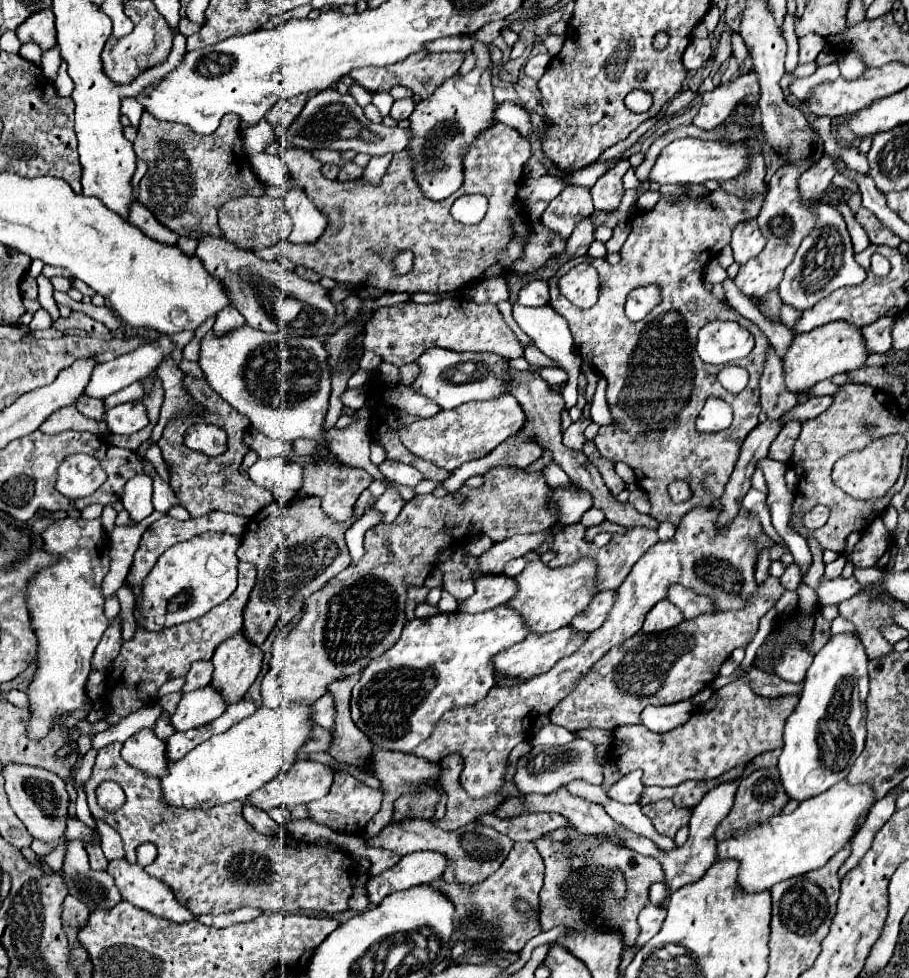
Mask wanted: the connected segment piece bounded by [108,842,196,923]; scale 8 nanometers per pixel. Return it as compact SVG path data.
M144 843L137 849L137 863L128 865L124 859L114 859L110 861L108 865L108 873L114 877L116 881L116 887L120 889L122 893L122 899L152 913L154 917L160 917L160 919L168 919L168 921L174 921L174 923L186 923L186 921L194 921L196 915L192 915L188 909L184 909L176 899L174 899L174 893L172 889L168 889L168 885L164 885L162 881L156 881L154 877L148 877L144 873L144 866L150 864L156 858L157 849L152 843Z

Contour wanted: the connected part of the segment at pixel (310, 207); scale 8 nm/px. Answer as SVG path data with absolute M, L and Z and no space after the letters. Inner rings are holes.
M294 181L294 185L284 193L284 207L288 209L294 229L288 237L292 243L312 243L326 229L326 217L308 199L306 191Z

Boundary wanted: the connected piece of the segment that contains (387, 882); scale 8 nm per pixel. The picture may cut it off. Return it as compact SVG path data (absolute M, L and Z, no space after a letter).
M436 851L408 853L394 867L386 869L376 877L370 877L366 885L368 897L374 905L378 905L390 893L440 879L446 867L448 867L448 859L442 853Z

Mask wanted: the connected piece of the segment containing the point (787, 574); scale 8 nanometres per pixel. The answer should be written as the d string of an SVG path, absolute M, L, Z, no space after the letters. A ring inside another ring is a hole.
M798 563L788 565L786 571L784 571L784 575L782 575L780 579L782 579L782 585L784 585L786 589L796 591L796 587L800 585L800 579L802 579L802 569L800 569L800 565L798 565Z

